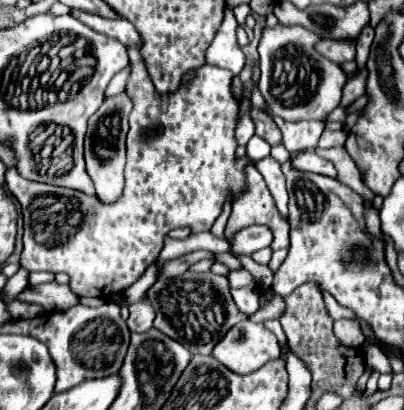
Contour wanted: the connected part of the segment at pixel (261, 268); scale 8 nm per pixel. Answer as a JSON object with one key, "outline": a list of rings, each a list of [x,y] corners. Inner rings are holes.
{"outline":[[[250,256],[237,257],[253,277],[256,284],[261,287],[271,287],[273,282],[273,272],[267,265],[260,265],[256,263]]]}

